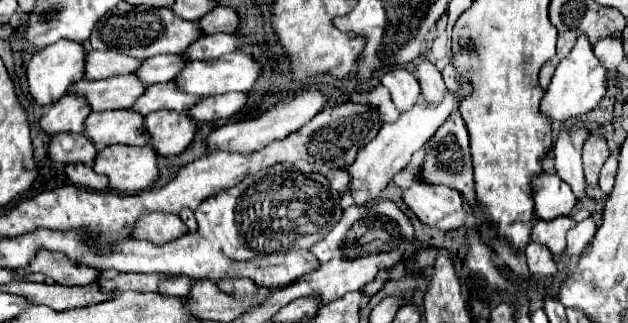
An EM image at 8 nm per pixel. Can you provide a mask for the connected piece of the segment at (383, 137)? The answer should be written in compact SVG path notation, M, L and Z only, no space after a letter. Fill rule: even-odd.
M458 85L458 93L452 95L452 93L446 93L444 101L438 105L438 107L430 107L424 99L420 99L420 103L416 103L408 113L402 113L400 119L396 123L390 123L390 125L384 125L378 135L368 143L364 145L358 155L356 155L356 161L346 167L346 173L350 175L350 185L348 185L348 191L352 193L354 197L354 203L356 205L366 205L368 201L376 199L380 195L382 189L386 189L386 185L392 181L392 177L402 171L408 163L410 163L410 157L424 147L424 143L428 141L428 137L432 137L436 133L436 129L448 119L450 111L454 107L458 107L460 103L460 97L468 95L470 93L470 87L468 85Z

